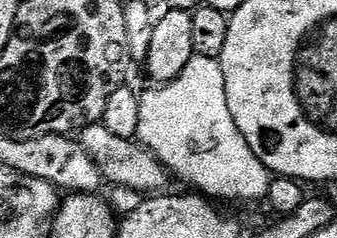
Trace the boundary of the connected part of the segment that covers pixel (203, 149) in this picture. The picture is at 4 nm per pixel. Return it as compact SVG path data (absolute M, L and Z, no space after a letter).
M194 55L174 81L167 81L153 88L157 89L149 89L140 94L139 131L136 140L150 153L154 153L159 163L176 180L178 177L179 180L194 185L194 190L210 199L223 197L227 201L264 202L268 198L271 180L269 168L262 163L259 155L255 155L255 151L251 151L247 139L243 139L239 127L235 127L235 119L231 119L231 107L227 107L227 87L218 58Z

